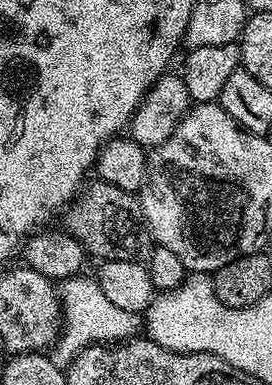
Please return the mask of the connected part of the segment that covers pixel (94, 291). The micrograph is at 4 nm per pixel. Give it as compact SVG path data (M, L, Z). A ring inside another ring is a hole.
M74 276L64 279L59 286L63 322L67 327L67 333L60 339L59 347L61 346L61 354L65 360L72 359L87 346L126 341L134 337L143 326L142 315L135 312L123 312L123 308L118 308L113 301L107 300L107 295L97 283L96 277L85 277Z

